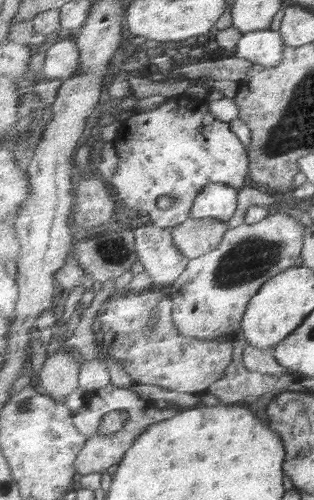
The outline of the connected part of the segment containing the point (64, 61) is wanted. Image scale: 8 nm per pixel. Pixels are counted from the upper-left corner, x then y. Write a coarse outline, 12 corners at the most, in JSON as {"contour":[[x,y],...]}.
{"contour":[[72,37],[48,51],[43,77],[77,77],[81,50]]}

